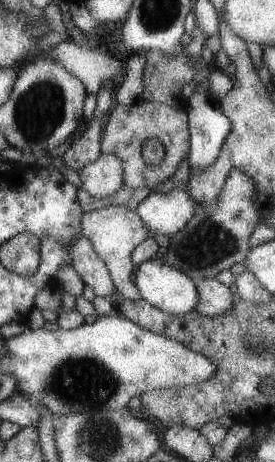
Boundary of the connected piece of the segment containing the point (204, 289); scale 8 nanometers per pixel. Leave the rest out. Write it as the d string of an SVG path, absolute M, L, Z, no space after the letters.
M215 278L202 279L197 284L198 304L196 310L204 316L215 317L224 314L233 305L233 294L228 286Z

